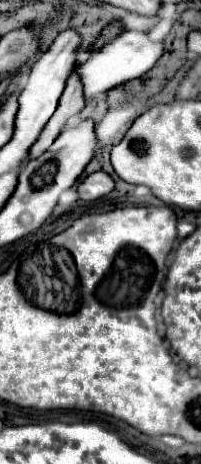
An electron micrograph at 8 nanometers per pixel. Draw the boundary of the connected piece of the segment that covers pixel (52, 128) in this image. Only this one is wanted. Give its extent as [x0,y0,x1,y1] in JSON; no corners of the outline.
[28,72,84,160]

